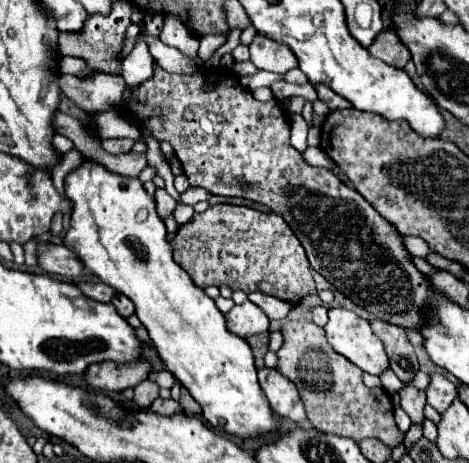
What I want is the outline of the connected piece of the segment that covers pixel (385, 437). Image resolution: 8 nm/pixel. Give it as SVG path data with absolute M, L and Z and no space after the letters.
M287 321L281 333L285 341L277 351L277 371L297 385L307 409L307 419L317 431L351 437L357 443L365 437L377 437L389 447L395 447L401 441L401 431L393 419L393 403L389 393L385 389L369 389L361 379L363 371L343 359L327 343L323 327L313 321Z

